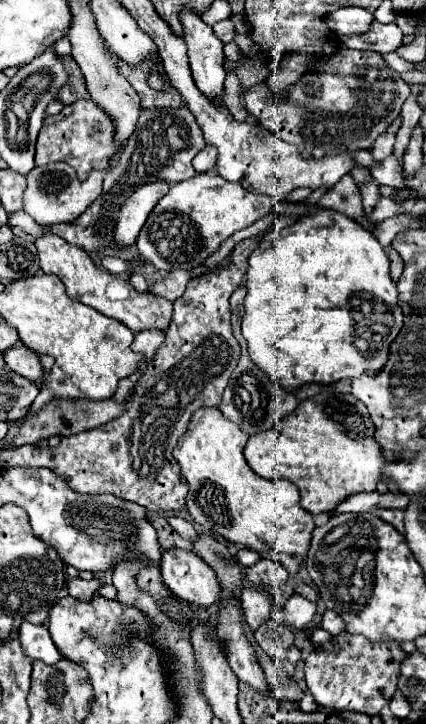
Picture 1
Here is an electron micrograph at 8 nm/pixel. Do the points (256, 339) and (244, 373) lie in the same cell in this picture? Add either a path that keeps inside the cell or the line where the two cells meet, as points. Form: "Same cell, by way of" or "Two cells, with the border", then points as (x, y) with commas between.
Two cells, with the border (243, 302), (244, 316), (241, 328), (250, 359), (258, 367), (261, 367), (262, 371), (266, 372), (266, 375), (278, 380), (281, 388)

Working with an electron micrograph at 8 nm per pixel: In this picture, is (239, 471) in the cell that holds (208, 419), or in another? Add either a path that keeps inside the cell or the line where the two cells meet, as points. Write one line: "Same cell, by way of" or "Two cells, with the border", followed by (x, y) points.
Same cell, by way of (235, 470)

